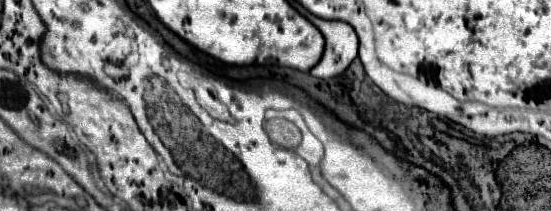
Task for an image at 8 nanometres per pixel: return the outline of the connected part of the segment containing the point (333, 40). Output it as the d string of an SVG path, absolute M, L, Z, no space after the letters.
M315 17L315 27L325 37L325 53L315 69L311 69L311 75L319 79L333 79L357 57L357 35L353 27L343 21L323 21Z

